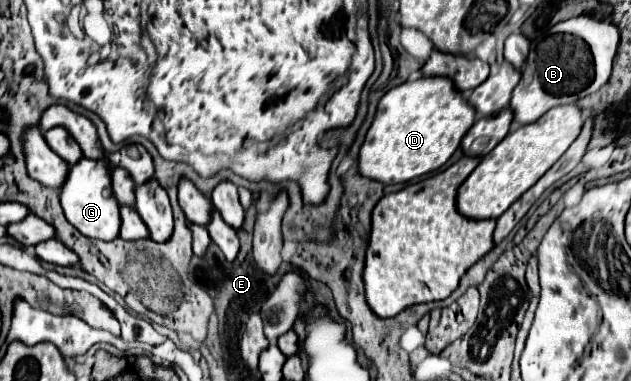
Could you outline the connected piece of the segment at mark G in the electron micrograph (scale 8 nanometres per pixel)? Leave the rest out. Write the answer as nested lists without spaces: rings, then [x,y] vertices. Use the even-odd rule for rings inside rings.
[[[79,160],[79,164],[69,168],[67,184],[61,188],[61,206],[67,220],[87,238],[97,240],[115,240],[121,230],[119,202],[115,200],[111,186],[111,166],[107,160]]]

